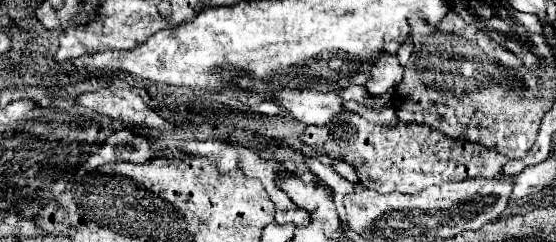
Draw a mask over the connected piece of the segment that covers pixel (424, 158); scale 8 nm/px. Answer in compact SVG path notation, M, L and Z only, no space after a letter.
M357 112L337 116L327 126L308 125L302 140L307 146L317 148L331 158L353 164L361 184L383 194L417 194L433 184L457 182L473 176L495 178L507 162L507 158L495 150L487 150L475 142L451 140L429 126L377 126L363 120Z

